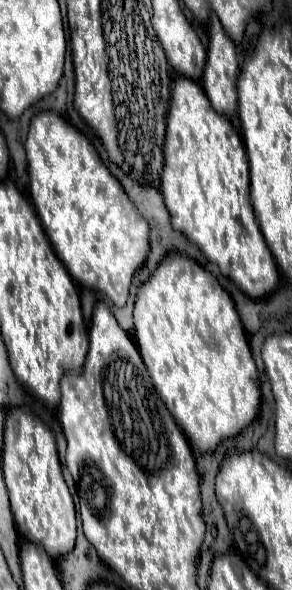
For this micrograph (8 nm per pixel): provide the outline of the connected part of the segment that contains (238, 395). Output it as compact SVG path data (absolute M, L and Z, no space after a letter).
M172 251L172 255L162 259L160 267L138 289L134 325L140 355L158 395L166 403L178 427L188 435L188 441L202 453L214 451L222 439L238 435L254 421L260 403L260 389L246 331L230 295L194 259L178 251Z

